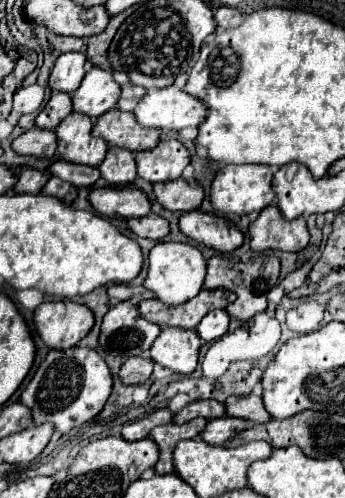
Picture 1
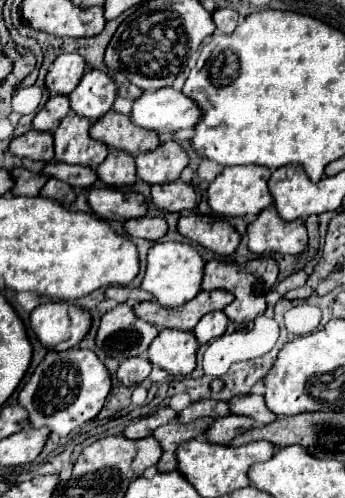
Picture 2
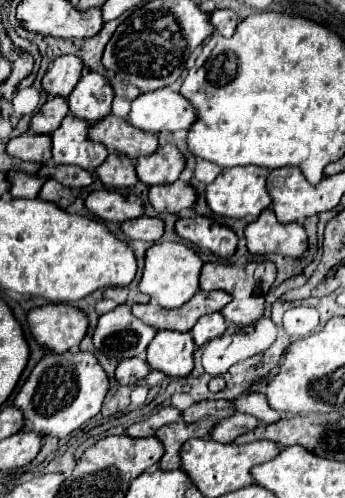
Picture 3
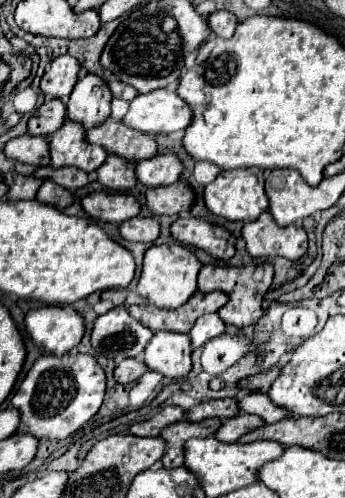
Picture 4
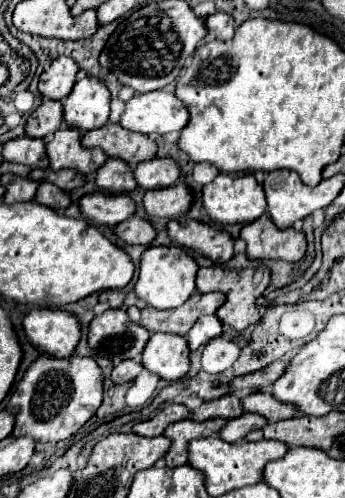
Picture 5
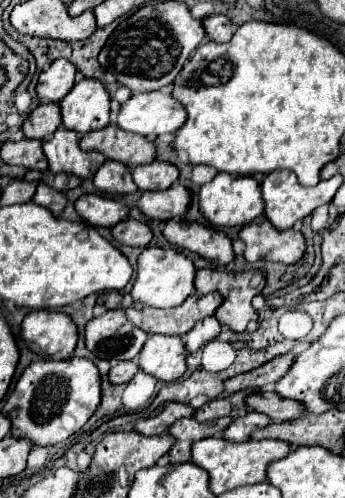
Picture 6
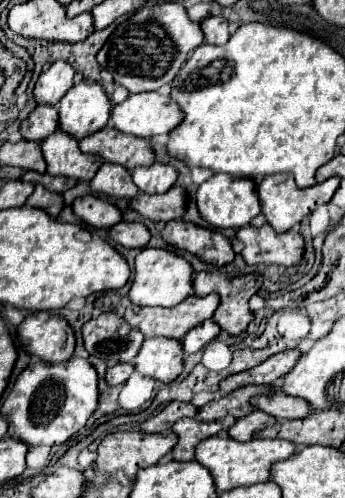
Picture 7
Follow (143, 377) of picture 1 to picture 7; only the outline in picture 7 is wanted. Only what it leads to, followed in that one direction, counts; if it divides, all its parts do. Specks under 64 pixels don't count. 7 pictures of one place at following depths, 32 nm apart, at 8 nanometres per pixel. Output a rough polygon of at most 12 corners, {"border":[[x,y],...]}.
{"border":[[116,364],[106,370],[108,386],[124,384],[132,372],[132,364]]}

